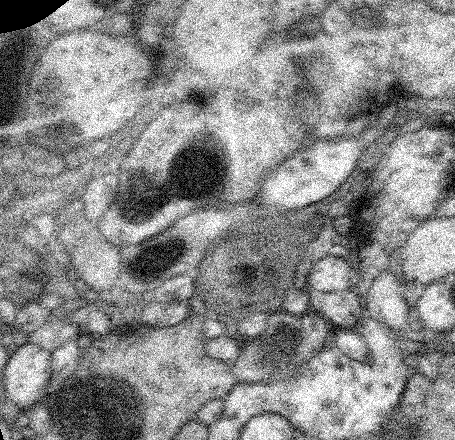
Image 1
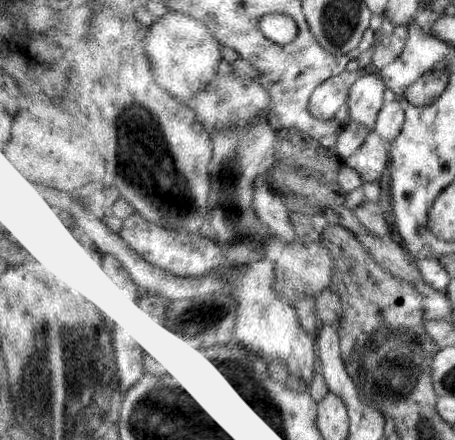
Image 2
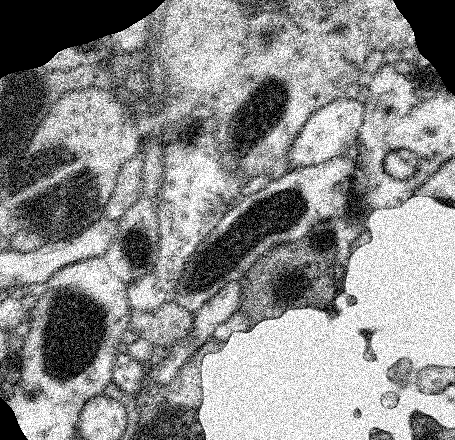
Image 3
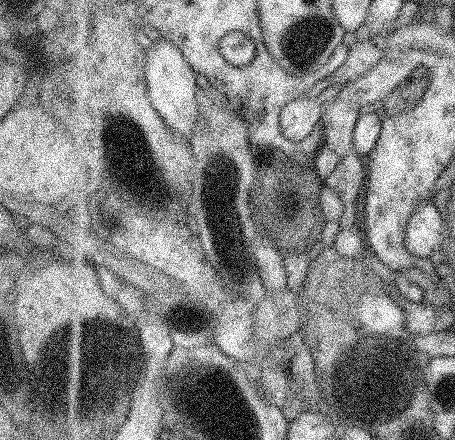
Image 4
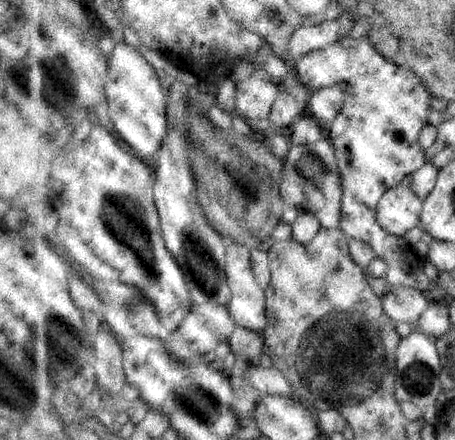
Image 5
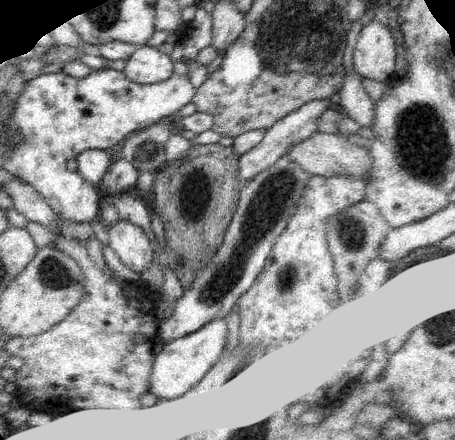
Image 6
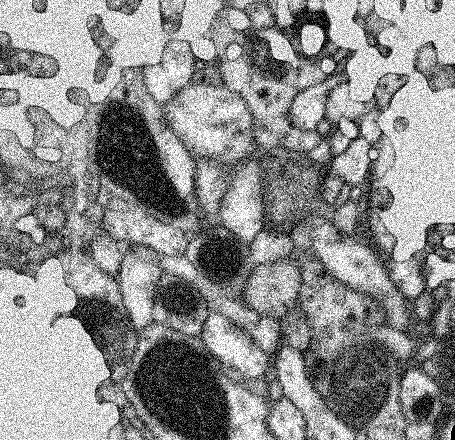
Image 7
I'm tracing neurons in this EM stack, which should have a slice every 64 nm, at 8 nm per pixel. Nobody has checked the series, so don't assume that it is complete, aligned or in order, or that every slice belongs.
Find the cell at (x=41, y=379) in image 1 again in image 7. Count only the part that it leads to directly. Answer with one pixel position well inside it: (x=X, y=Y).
(x=287, y=419)

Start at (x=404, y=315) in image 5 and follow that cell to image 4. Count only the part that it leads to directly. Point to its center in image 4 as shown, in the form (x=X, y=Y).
(x=421, y=318)

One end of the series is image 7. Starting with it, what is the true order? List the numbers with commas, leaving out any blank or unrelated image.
7, 2, 4, 3, 6, 5, 1

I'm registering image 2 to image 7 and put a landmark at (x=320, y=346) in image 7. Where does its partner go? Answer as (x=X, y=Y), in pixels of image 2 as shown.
(x=357, y=330)

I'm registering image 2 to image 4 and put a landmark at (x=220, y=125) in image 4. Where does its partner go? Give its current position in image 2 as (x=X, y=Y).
(x=242, y=101)

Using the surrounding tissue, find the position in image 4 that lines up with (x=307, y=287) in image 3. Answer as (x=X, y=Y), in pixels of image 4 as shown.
(x=296, y=190)

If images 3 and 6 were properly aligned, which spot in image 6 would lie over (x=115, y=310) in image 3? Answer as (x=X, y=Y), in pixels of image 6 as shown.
(x=380, y=172)

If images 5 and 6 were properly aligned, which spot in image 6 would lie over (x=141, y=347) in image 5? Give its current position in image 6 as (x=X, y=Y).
(x=394, y=214)

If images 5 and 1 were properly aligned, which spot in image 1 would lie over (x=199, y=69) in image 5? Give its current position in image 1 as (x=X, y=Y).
(x=351, y=221)

